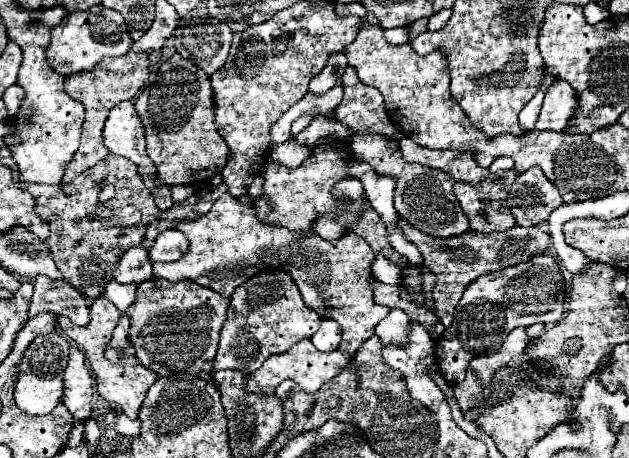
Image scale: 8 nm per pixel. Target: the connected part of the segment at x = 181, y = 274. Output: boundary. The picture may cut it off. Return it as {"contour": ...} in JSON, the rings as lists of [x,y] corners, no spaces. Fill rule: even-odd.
{"contour":[[[229,192],[213,204],[209,214],[177,222],[175,228],[189,238],[189,250],[177,262],[153,264],[153,276],[157,278],[165,278],[169,282],[193,280],[229,298],[249,276],[261,272],[263,268],[283,266],[299,286],[305,304],[311,306],[321,318],[333,318],[339,322],[342,330],[339,350],[349,354],[355,354],[357,348],[373,336],[373,328],[389,314],[387,306],[375,304],[373,290],[367,284],[373,250],[353,232],[333,244],[327,244],[319,252],[319,234],[297,234],[281,226],[267,226],[255,218],[253,204],[241,204]],[[319,298],[327,304],[319,304]]]}

